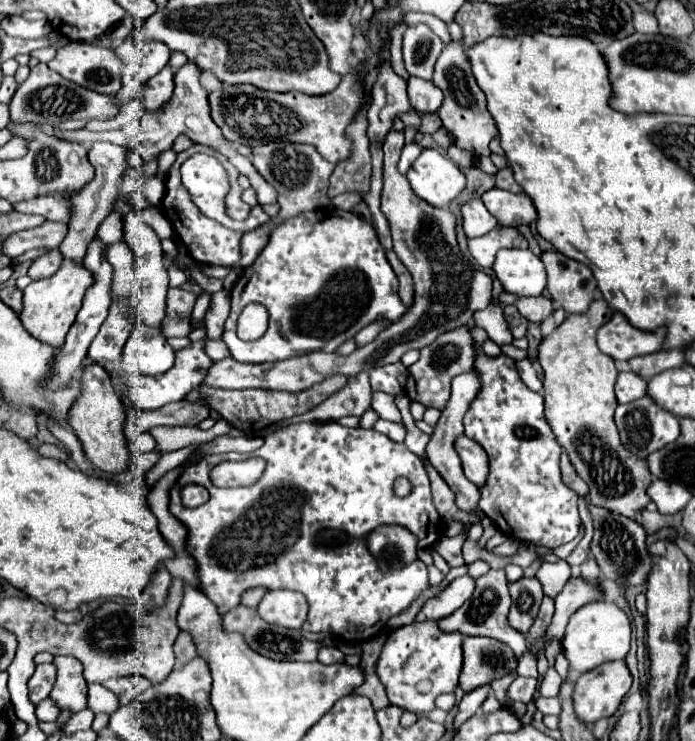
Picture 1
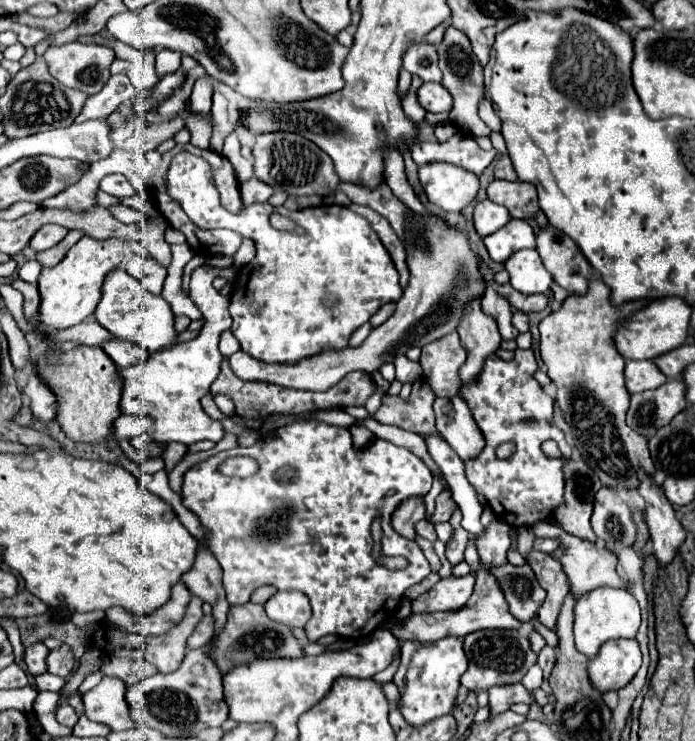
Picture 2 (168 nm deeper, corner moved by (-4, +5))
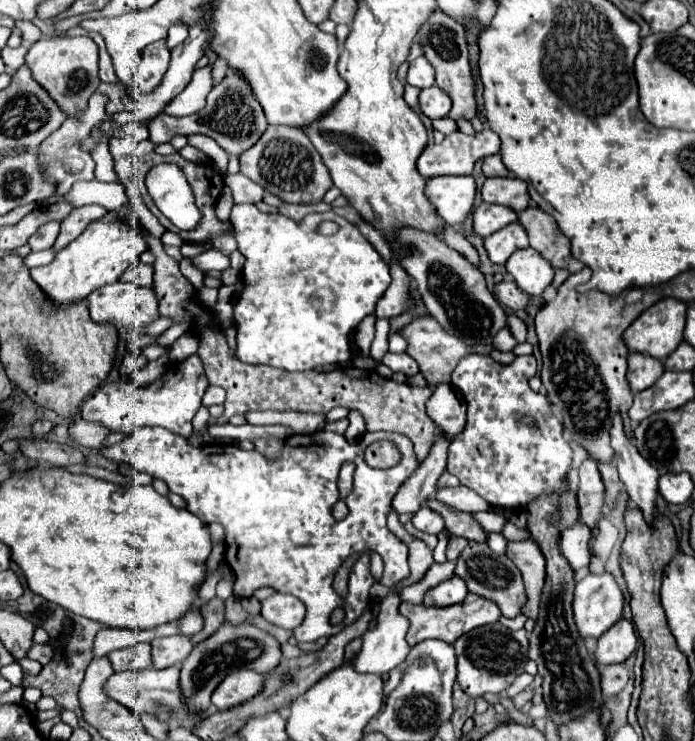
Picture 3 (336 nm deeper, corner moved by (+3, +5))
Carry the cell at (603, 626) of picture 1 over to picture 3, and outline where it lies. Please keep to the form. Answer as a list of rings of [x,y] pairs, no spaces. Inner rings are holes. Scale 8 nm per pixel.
[[[588,574],[574,590],[574,622],[582,638],[600,638],[606,630],[610,630],[618,620],[624,618],[624,594],[612,574]]]

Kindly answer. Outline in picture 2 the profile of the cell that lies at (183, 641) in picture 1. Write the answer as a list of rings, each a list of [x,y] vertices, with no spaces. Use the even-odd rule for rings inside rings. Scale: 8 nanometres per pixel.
[[[211,614],[203,616],[203,620],[197,626],[197,630],[189,638],[189,648],[201,648],[201,646],[205,646],[207,642],[211,642],[213,634],[215,634],[215,618]]]

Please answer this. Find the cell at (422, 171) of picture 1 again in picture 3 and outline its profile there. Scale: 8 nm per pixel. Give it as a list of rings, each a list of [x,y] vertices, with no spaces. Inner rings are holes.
[[[438,176],[426,180],[426,196],[448,224],[460,224],[468,216],[476,198],[472,176]]]

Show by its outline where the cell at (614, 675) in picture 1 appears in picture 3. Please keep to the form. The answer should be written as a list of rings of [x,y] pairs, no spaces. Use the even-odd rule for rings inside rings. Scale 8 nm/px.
[[[620,620],[616,626],[612,626],[606,634],[598,638],[598,648],[594,652],[594,658],[598,664],[620,664],[628,660],[636,648],[636,634],[634,626],[628,620]]]

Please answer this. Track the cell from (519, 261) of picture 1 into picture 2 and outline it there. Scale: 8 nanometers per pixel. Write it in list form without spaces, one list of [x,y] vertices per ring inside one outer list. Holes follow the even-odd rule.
[[[517,250],[505,262],[505,268],[511,276],[511,286],[519,292],[537,294],[551,290],[553,276],[545,270],[537,250]]]

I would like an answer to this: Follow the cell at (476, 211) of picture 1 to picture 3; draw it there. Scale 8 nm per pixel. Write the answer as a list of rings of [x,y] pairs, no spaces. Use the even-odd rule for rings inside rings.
[[[482,202],[478,208],[474,208],[472,212],[472,224],[474,224],[474,232],[478,236],[490,236],[496,230],[504,228],[506,224],[516,222],[518,216],[512,208],[508,206],[500,206],[500,204],[486,204]]]

